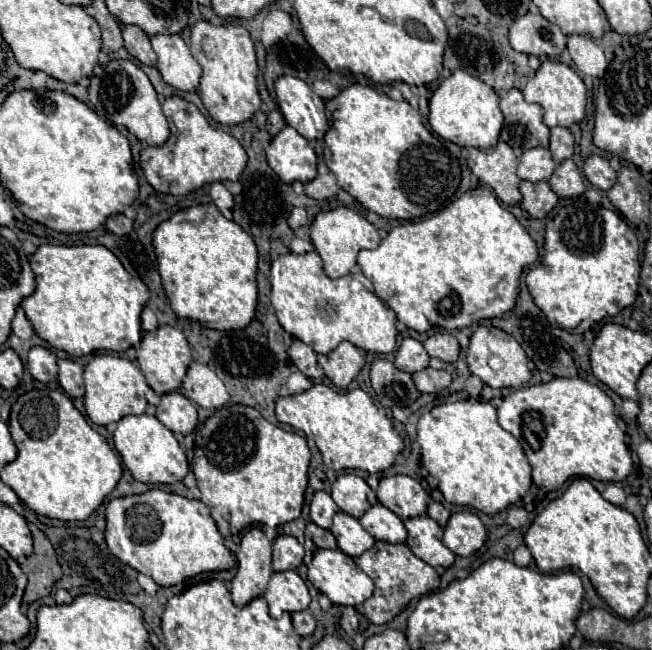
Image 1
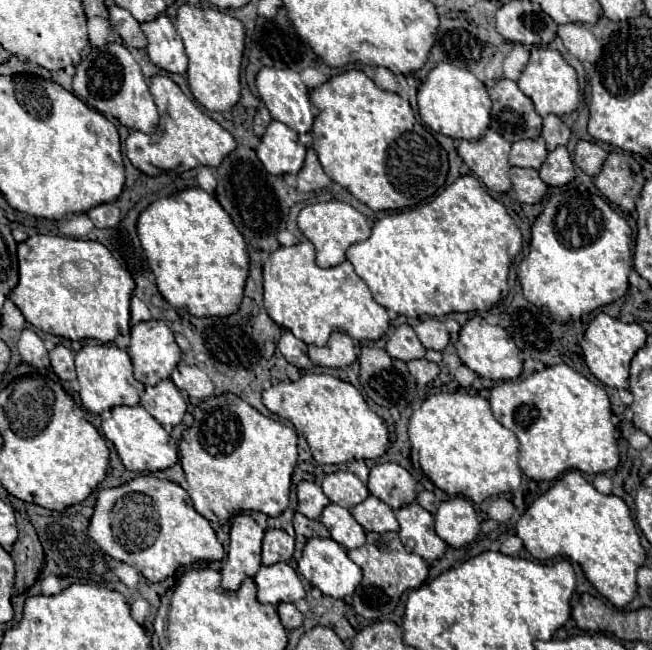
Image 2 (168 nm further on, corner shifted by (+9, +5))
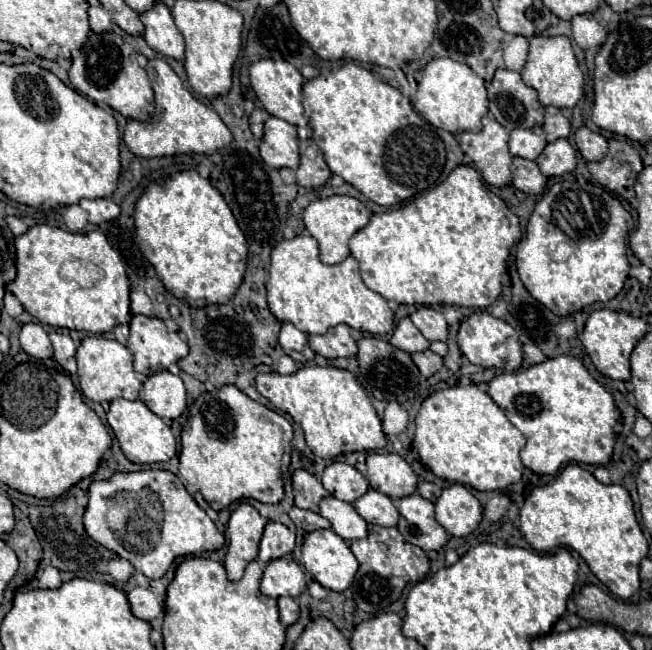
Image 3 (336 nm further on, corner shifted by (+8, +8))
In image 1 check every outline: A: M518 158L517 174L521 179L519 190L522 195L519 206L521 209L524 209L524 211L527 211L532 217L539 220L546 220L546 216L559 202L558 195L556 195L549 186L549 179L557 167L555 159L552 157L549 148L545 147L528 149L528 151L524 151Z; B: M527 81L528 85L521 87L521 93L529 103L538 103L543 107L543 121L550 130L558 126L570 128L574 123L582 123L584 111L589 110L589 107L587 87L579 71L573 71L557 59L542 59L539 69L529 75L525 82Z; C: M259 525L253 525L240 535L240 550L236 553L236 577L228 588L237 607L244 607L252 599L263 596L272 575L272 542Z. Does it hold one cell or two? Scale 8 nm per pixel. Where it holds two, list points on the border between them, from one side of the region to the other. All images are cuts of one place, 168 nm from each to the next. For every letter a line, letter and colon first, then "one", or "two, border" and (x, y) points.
A: two, border (521, 180), (532, 182), (546, 180), (548, 182)
B: one
C: one

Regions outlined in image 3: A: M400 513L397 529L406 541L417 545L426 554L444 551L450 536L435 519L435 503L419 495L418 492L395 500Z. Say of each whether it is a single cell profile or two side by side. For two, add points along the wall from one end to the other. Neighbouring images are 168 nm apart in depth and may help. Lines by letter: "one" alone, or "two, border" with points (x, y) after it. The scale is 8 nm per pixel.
A: one

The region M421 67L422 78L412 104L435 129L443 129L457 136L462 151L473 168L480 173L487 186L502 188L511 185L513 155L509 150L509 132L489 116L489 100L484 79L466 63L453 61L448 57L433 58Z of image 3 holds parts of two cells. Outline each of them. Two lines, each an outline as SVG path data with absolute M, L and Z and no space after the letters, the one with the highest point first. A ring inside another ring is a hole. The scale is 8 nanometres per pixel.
M448 57L433 58L421 67L422 78L412 104L435 129L443 129L455 135L462 132L477 133L483 127L482 120L489 114L489 100L484 79L466 63Z
M489 115L483 118L482 124L477 133L456 135L460 147L491 189L511 185L513 155L509 150L509 132Z

